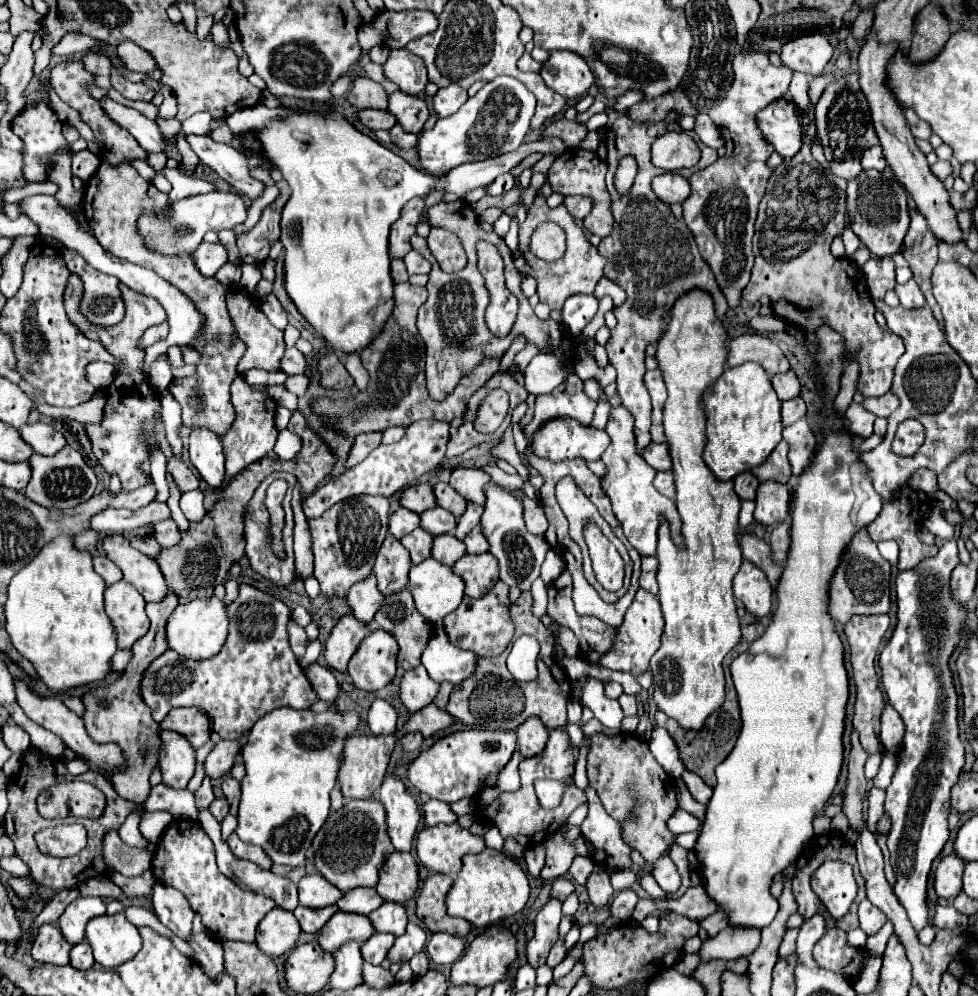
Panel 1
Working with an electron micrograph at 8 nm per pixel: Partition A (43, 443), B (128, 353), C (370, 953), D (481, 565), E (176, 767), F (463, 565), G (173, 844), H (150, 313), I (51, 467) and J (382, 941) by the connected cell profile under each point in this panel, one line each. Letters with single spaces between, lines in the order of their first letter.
A
B H
C J
D F
E
G
I

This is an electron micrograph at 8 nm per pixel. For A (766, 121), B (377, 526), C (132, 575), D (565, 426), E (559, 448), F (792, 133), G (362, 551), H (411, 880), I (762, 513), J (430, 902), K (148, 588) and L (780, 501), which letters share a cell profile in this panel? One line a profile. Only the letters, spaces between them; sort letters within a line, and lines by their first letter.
A F
B G
C K
D E
H
I L
J

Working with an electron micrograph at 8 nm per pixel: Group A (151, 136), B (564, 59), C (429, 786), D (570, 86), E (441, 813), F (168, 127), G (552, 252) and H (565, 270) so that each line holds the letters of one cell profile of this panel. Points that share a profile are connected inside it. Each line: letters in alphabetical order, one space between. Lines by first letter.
A
B D
C
E
F
G
H

